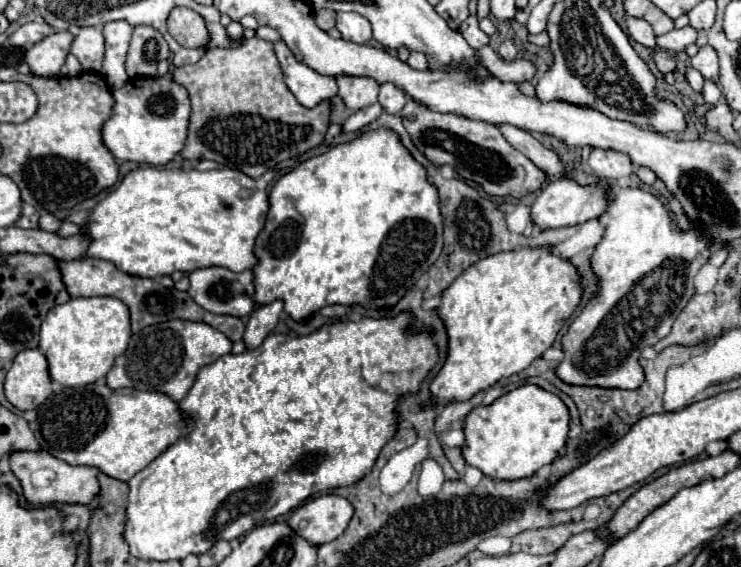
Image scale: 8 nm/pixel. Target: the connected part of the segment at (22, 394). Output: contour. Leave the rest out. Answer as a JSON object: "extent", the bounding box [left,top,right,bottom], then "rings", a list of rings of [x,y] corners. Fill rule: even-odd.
{"extent":[4,350,52,410],"rings":[[[40,350],[20,352],[6,374],[4,392],[18,410],[38,408],[52,394],[46,356]]]}

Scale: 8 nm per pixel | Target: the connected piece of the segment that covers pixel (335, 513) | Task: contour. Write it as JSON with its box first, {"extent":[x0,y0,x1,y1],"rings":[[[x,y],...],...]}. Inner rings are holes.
{"extent":[288,494,354,546],"rings":[[[324,494],[298,506],[292,512],[288,526],[312,546],[320,546],[336,540],[348,526],[352,514],[354,508],[346,498]]]}

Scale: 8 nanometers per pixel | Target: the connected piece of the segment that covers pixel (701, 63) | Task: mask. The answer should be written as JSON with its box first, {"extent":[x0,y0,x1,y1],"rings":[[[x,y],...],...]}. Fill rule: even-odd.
{"extent":[690,46,718,80],"rings":[[[702,46],[698,54],[690,60],[692,68],[696,68],[706,80],[716,80],[718,78],[718,56],[712,46]]]}

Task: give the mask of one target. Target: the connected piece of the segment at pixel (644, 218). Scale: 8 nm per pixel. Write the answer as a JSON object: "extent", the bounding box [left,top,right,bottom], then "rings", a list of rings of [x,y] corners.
{"extent":[556,180,710,390],"rings":[[[612,180],[606,184],[608,208],[598,218],[604,226],[604,236],[590,256],[592,272],[598,276],[598,290],[562,336],[564,360],[556,368],[556,376],[572,386],[636,390],[644,382],[640,354],[670,332],[672,322],[692,298],[694,276],[710,256],[710,240],[694,226],[688,232],[678,230],[670,212],[654,194],[640,188],[622,188]]]}

